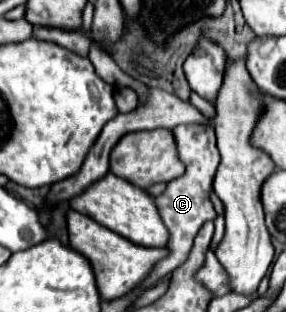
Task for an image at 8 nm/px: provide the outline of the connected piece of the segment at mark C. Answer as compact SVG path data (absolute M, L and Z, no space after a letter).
M178 125L178 127L174 127L174 129L172 129L172 133L174 133L174 137L176 137L176 145L178 145L180 157L182 157L182 161L184 161L184 165L186 165L186 173L184 173L182 177L178 177L178 179L170 181L170 183L168 183L168 187L166 187L166 191L154 199L154 201L158 203L158 211L162 213L162 221L166 221L166 227L170 229L170 245L168 245L168 249L170 249L170 257L166 257L166 261L162 261L162 265L158 265L158 277L154 277L154 281L156 281L156 279L160 279L160 277L164 277L166 273L172 273L174 269L178 269L178 267L180 267L180 265L188 259L188 255L190 255L190 249L192 249L192 243L194 243L194 237L196 237L198 229L202 227L202 223L204 223L204 221L212 221L212 219L216 217L216 211L214 211L214 207L212 207L212 203L210 203L212 179L214 179L214 173L216 173L216 167L218 167L218 161L220 161L220 155L218 155L218 149L216 149L216 139L214 139L214 127L212 127L212 125Z

